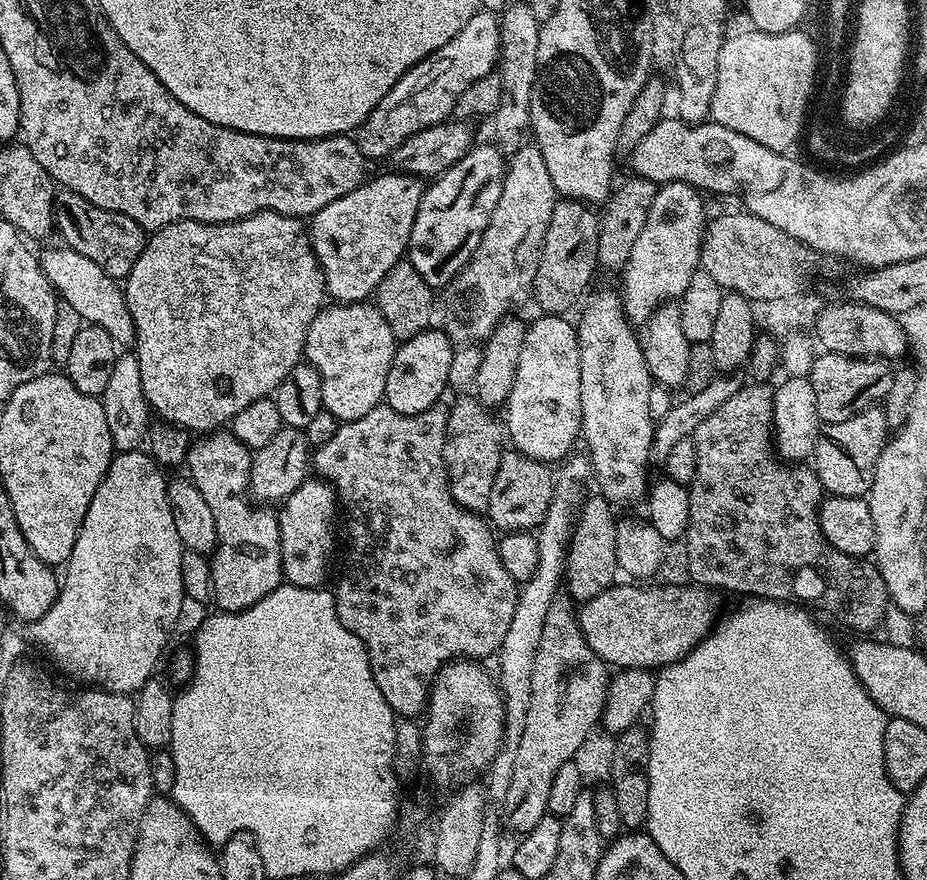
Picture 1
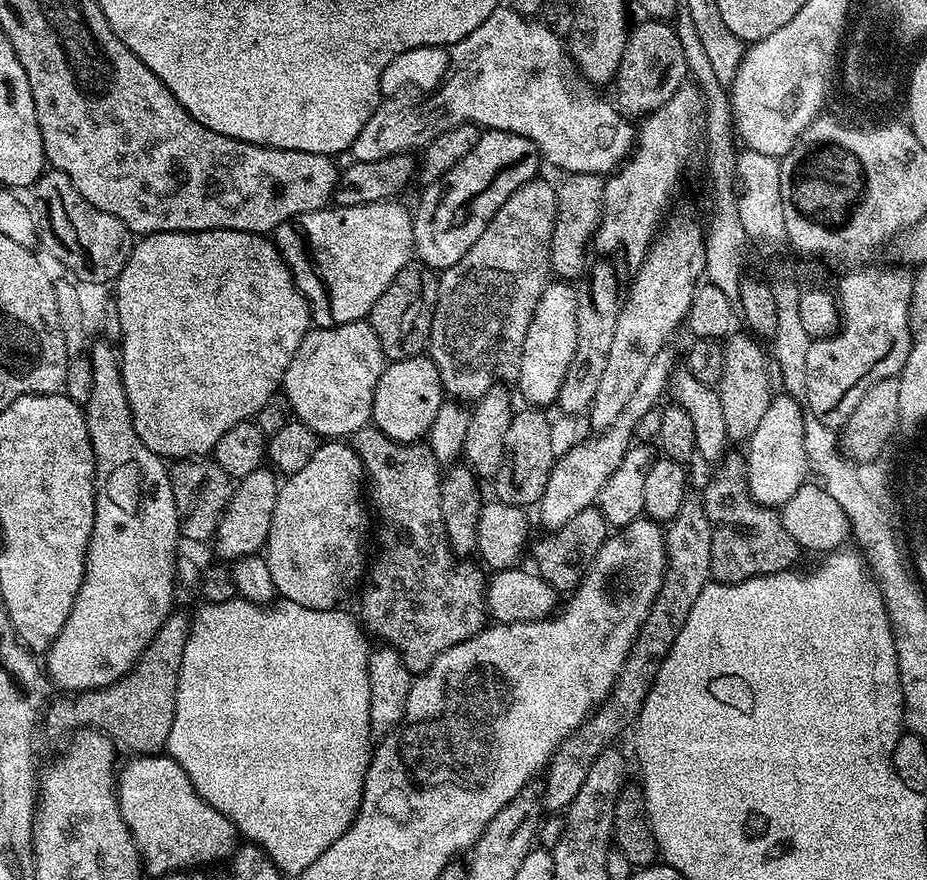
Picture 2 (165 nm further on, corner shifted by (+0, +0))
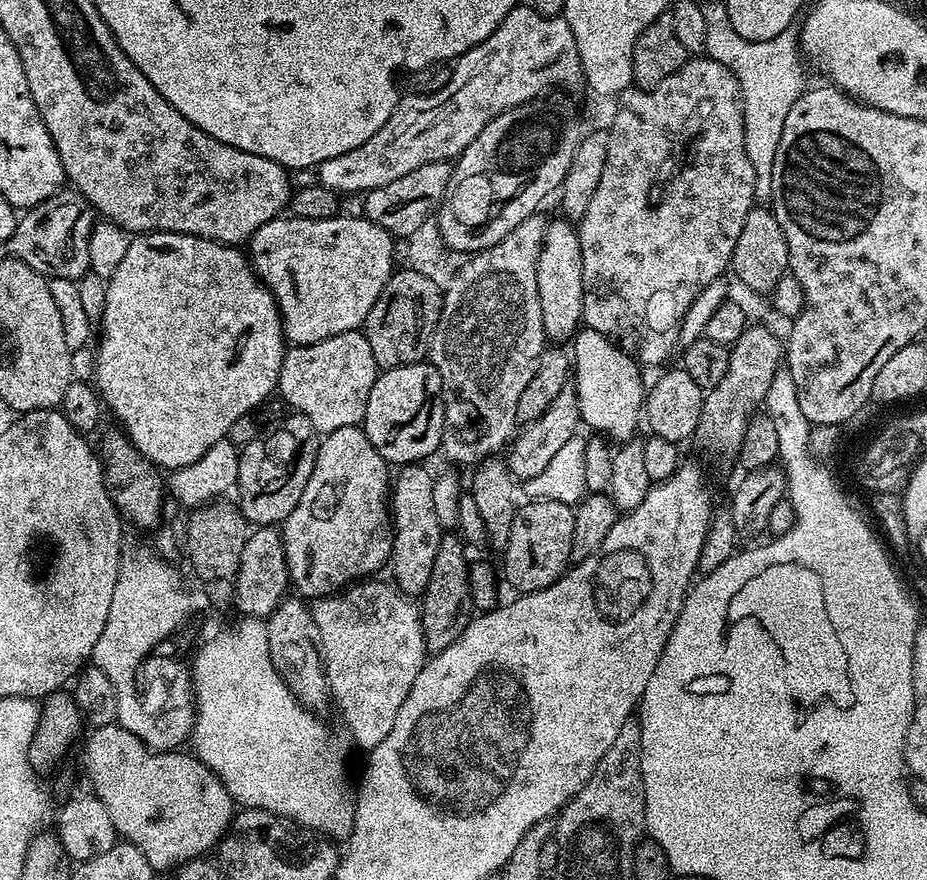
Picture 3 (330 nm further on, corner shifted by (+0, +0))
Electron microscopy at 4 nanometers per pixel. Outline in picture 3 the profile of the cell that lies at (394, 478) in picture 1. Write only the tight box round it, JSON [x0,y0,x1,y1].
[390,464,442,598]

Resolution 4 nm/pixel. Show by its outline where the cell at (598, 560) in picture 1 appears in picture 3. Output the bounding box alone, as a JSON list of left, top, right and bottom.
[502,500,574,593]

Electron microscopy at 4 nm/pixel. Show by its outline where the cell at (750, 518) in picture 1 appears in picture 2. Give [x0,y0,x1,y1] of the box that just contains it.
[702,455,802,584]

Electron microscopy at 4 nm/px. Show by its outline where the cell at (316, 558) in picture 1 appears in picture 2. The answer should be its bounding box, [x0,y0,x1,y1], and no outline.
[266,438,370,610]

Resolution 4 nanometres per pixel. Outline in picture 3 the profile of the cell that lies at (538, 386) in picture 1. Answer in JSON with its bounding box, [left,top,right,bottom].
[538,218,584,342]

